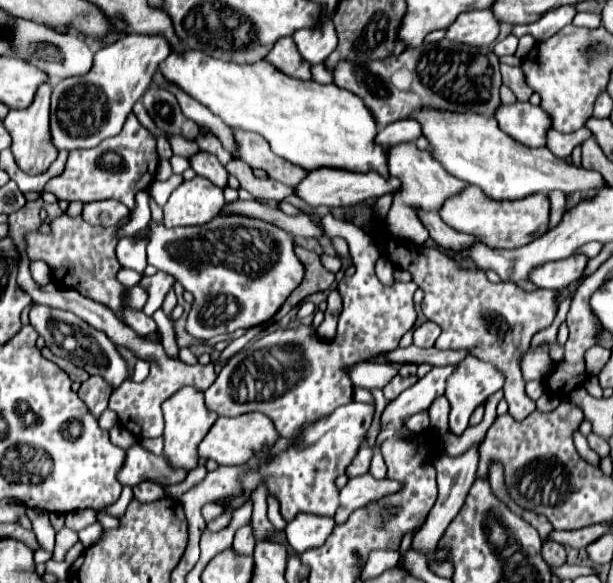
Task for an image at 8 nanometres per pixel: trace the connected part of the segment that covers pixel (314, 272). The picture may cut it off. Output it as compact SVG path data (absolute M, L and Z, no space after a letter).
M296 247L296 253L298 257L302 259L304 267L306 267L306 277L304 277L304 283L300 283L296 287L296 291L286 299L286 303L282 305L282 309L274 315L274 319L282 319L292 307L296 307L302 299L306 299L308 295L312 293L318 293L318 291L326 291L332 287L334 283L334 273L330 273L322 261L320 261L320 255L318 253L312 253L312 251L306 251L302 247Z

